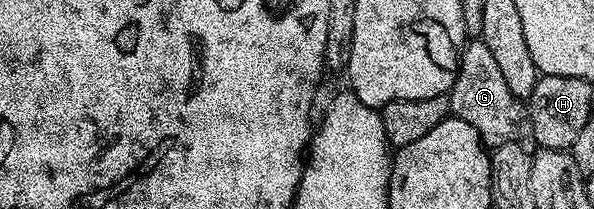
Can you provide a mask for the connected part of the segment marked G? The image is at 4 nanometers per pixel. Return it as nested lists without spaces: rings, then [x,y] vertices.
[[[471,41],[464,46],[459,56],[459,74],[455,76],[449,98],[451,115],[469,121],[486,148],[494,149],[531,139],[531,115],[527,112],[527,103],[511,92],[497,60],[489,53],[489,45],[482,41]]]

